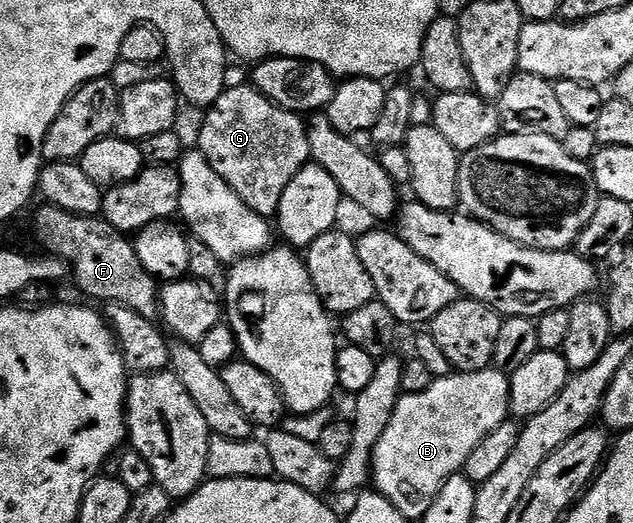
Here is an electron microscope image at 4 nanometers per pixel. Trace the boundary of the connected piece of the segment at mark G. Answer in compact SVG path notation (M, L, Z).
M250 83L244 85L228 84L223 94L213 103L211 108L202 114L203 126L199 129L198 152L205 155L205 159L233 187L237 199L245 203L257 215L271 219L276 216L281 207L281 195L285 195L285 187L311 161L309 151L309 135L307 134L307 121L300 114L285 111L277 103L273 103Z

